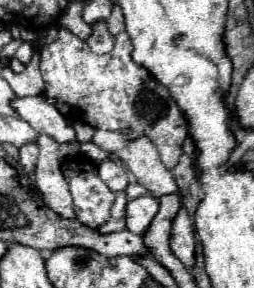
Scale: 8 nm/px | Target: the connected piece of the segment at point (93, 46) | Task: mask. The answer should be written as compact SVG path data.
M106 22L92 24L92 36L88 38L88 46L96 54L106 54L114 48L114 36L108 32Z

